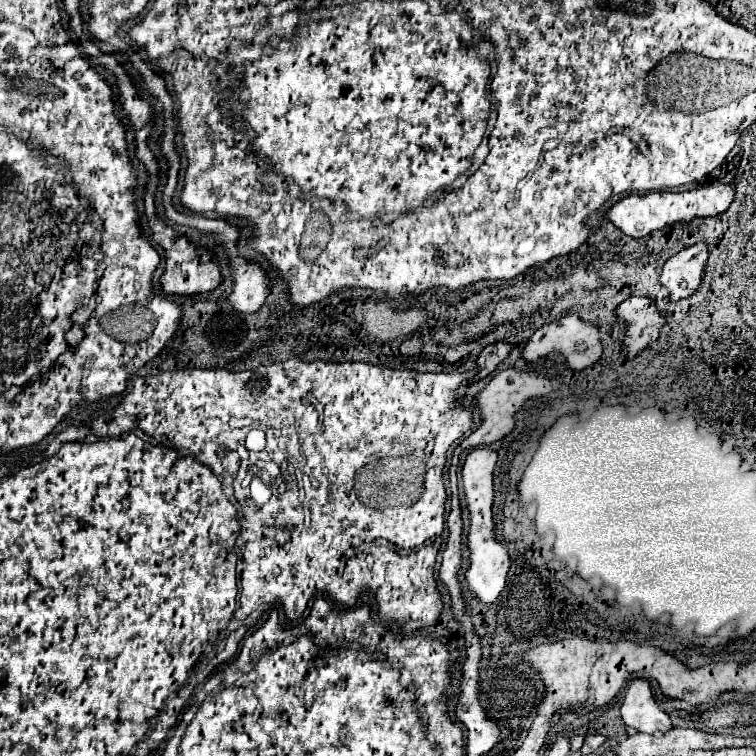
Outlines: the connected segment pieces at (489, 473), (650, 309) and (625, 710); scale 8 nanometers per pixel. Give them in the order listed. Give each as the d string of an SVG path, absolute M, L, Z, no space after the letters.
M474 448L466 464L462 468L462 480L464 490L468 498L468 510L470 510L470 534L468 534L468 548L470 548L470 568L466 572L468 588L484 602L492 604L506 586L506 574L510 570L510 556L508 550L496 542L494 538L494 522L492 522L492 504L494 504L494 468L498 462L498 452L492 448Z
M628 298L618 306L616 314L628 322L622 352L630 358L654 342L666 324L664 312L660 312L650 298Z
M632 680L632 684L626 688L620 714L624 724L636 728L636 732L664 734L672 730L670 716L658 706L658 702L652 696L650 684L646 680Z

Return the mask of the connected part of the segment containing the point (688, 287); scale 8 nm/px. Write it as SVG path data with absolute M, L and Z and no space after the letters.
M698 242L666 260L660 274L660 284L670 290L672 300L688 298L700 288L708 254L708 244Z

